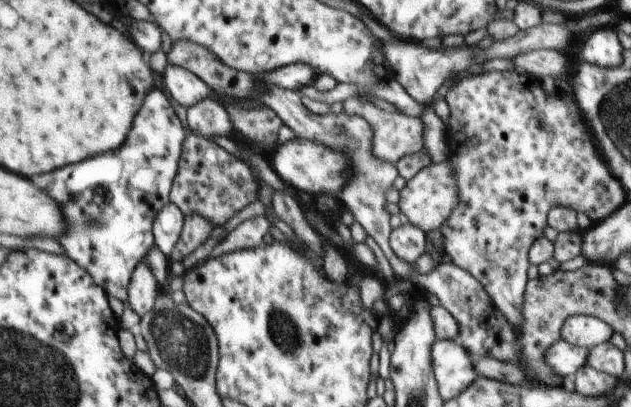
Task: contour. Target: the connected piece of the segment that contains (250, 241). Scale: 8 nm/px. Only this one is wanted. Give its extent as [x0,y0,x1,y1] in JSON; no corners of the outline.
[210,216,274,257]

